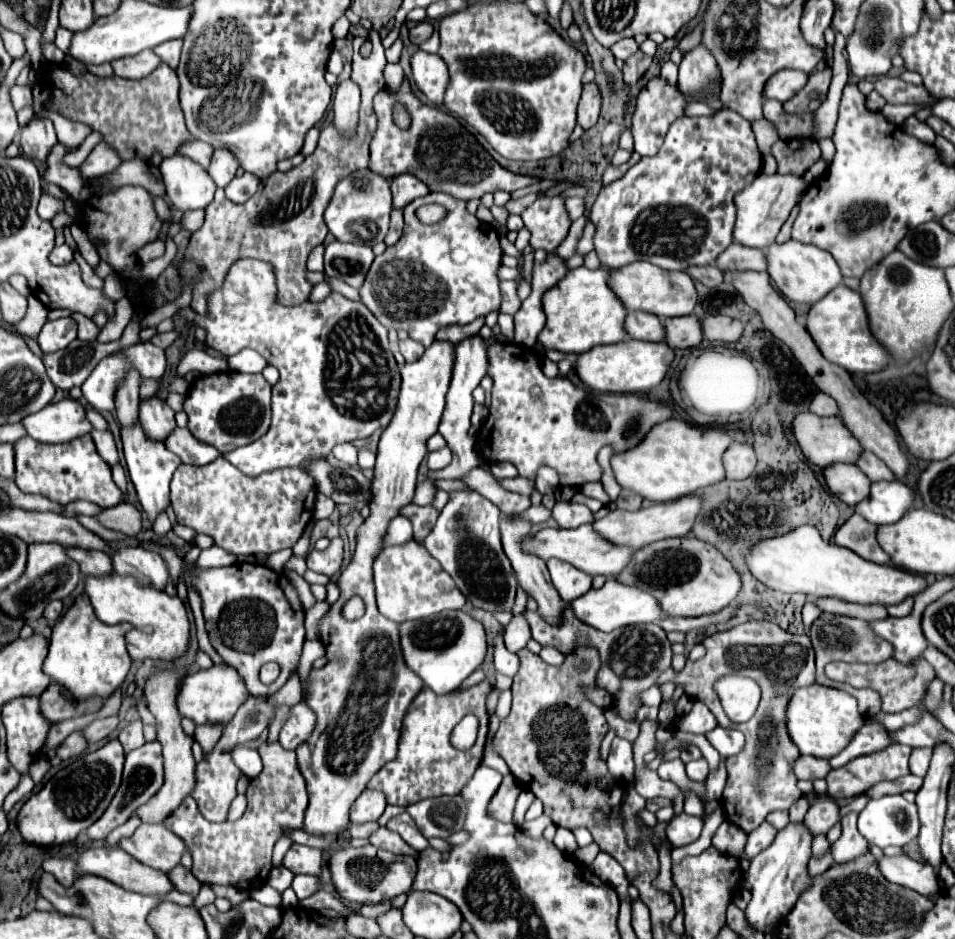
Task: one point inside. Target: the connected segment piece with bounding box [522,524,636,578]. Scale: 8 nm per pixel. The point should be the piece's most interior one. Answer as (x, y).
(580, 547)

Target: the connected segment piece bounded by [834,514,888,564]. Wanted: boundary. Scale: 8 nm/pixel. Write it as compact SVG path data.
M854 514L836 530L834 542L838 546L844 546L856 552L864 560L870 560L876 564L888 564L888 554L884 554L884 550L876 542L876 528L878 526Z

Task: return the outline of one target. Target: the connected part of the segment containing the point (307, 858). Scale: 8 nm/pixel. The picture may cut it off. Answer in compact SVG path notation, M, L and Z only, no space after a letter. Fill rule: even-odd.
M292 844L290 850L284 856L284 866L292 868L294 874L320 874L322 872L322 858L324 854L316 848L308 848L308 846L300 846L300 844Z

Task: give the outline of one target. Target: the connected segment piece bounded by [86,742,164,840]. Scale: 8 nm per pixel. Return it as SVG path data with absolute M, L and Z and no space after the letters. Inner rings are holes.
M148 742L144 744L142 748L138 750L132 750L128 756L126 756L126 762L124 762L124 776L122 776L122 784L116 792L116 796L112 798L108 810L104 812L104 816L100 816L100 820L96 820L96 824L92 824L92 828L86 830L86 834L94 840L100 840L100 838L106 838L116 826L124 824L134 812L138 806L146 804L162 786L162 780L164 780L164 766L162 766L162 744L160 742Z

